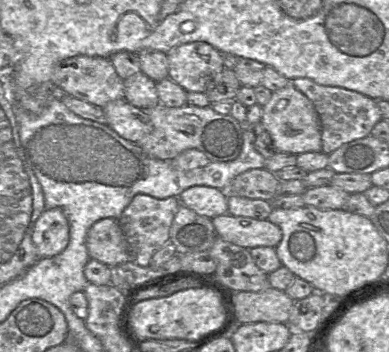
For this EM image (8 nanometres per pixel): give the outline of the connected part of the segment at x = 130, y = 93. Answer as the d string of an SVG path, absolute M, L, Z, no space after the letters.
M141 71L123 80L124 99L131 105L149 109L160 103L156 82Z

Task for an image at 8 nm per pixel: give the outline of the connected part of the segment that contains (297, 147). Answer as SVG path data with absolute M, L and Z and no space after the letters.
M291 83L272 92L269 101L262 106L261 123L269 133L277 152L302 154L321 152L321 122L311 100Z

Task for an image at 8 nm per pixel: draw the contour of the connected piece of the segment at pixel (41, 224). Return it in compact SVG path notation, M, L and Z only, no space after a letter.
M45 208L34 225L32 242L40 258L50 258L67 247L69 235L69 222L64 212L60 208Z

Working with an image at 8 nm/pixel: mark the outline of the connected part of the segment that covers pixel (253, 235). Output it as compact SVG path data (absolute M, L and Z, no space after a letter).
M229 213L212 218L219 238L246 248L276 248L282 239L281 229L269 220L232 216Z

